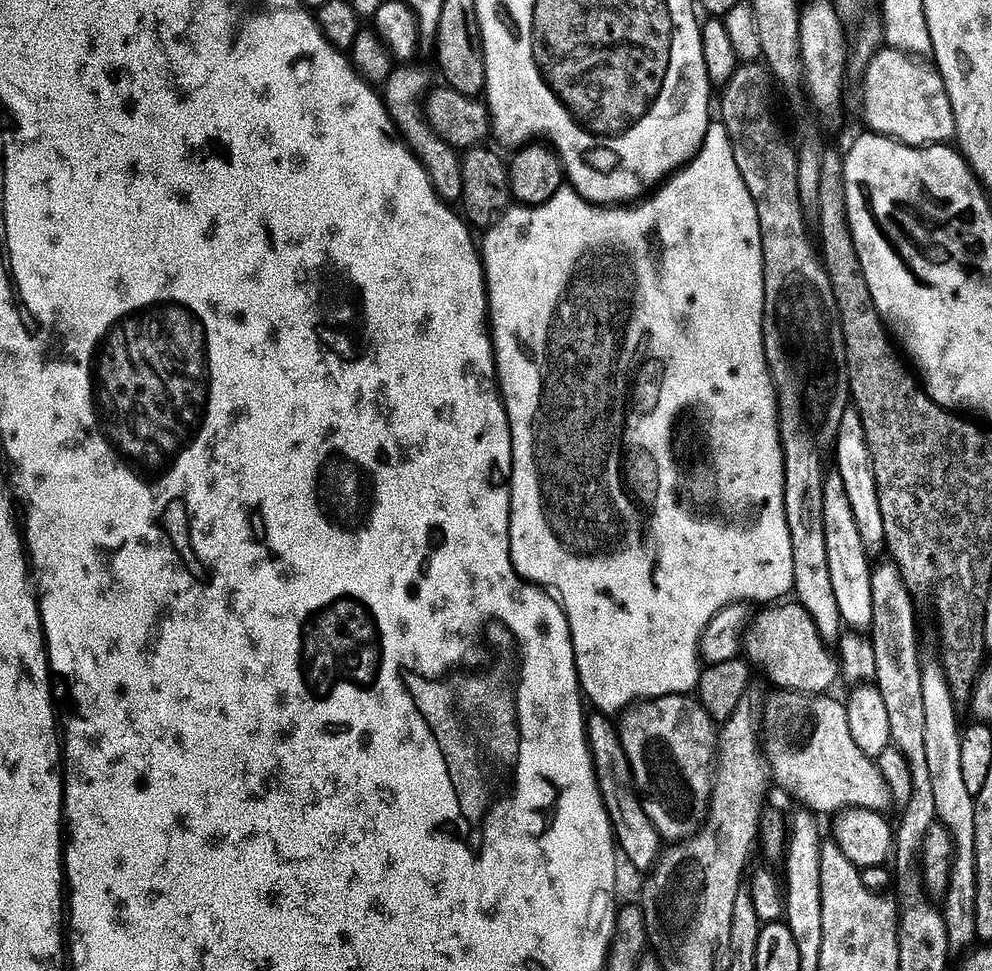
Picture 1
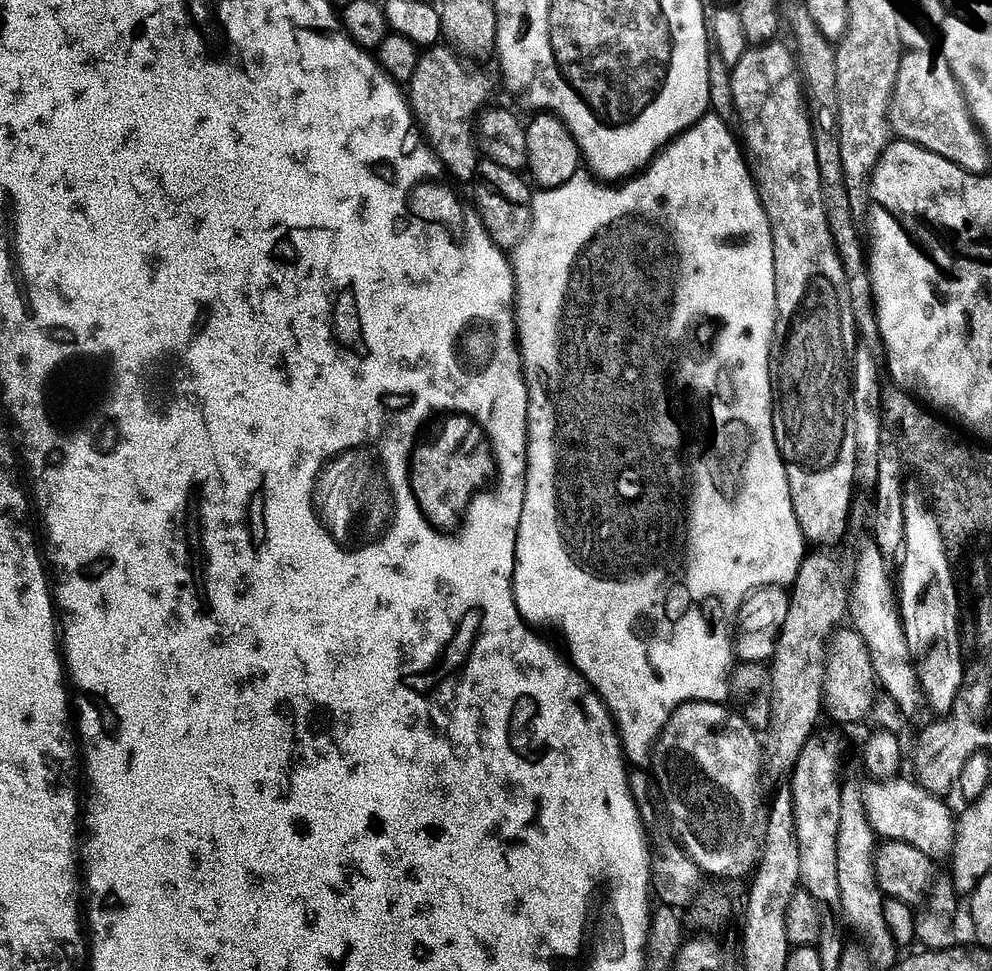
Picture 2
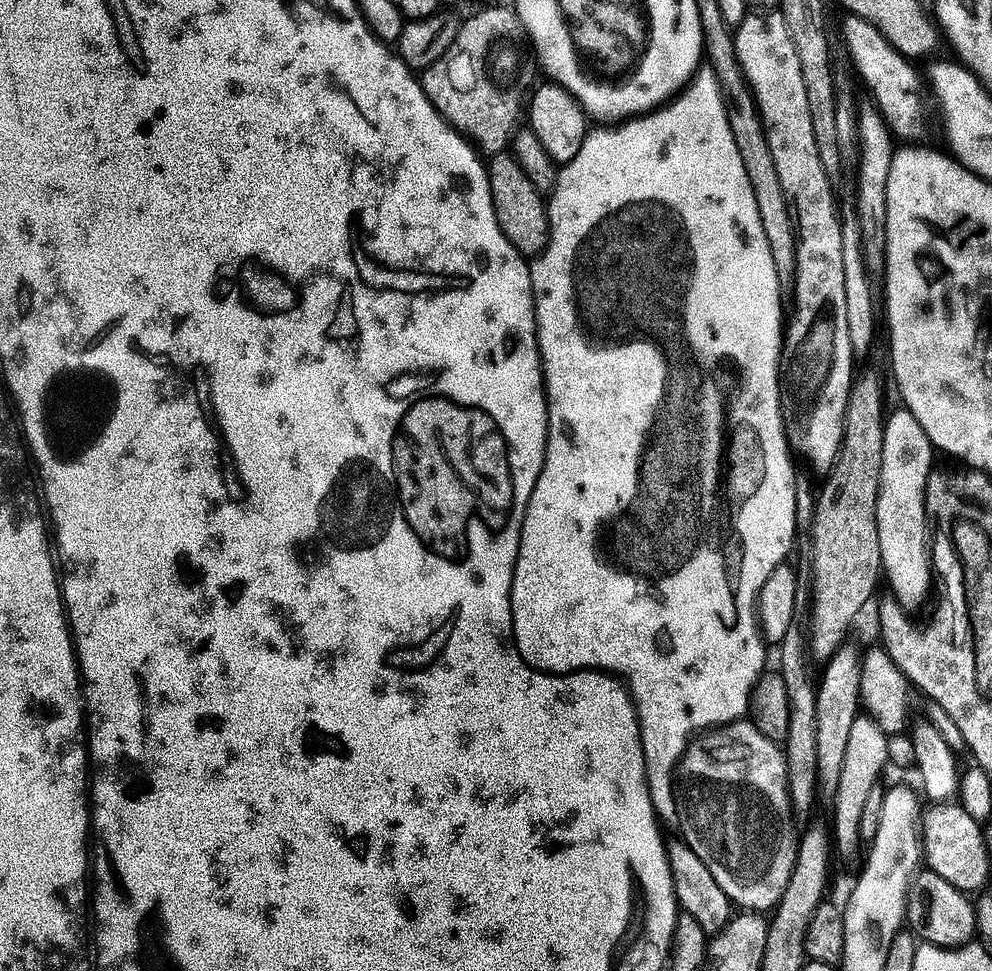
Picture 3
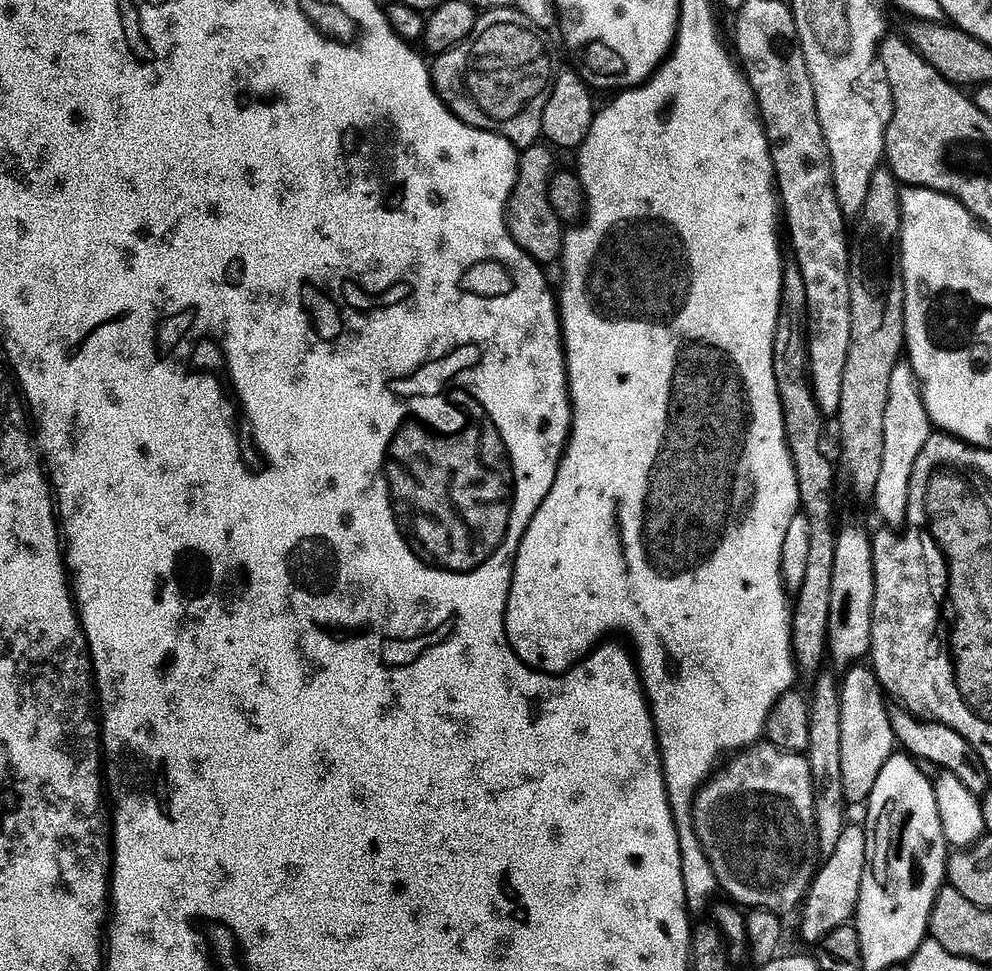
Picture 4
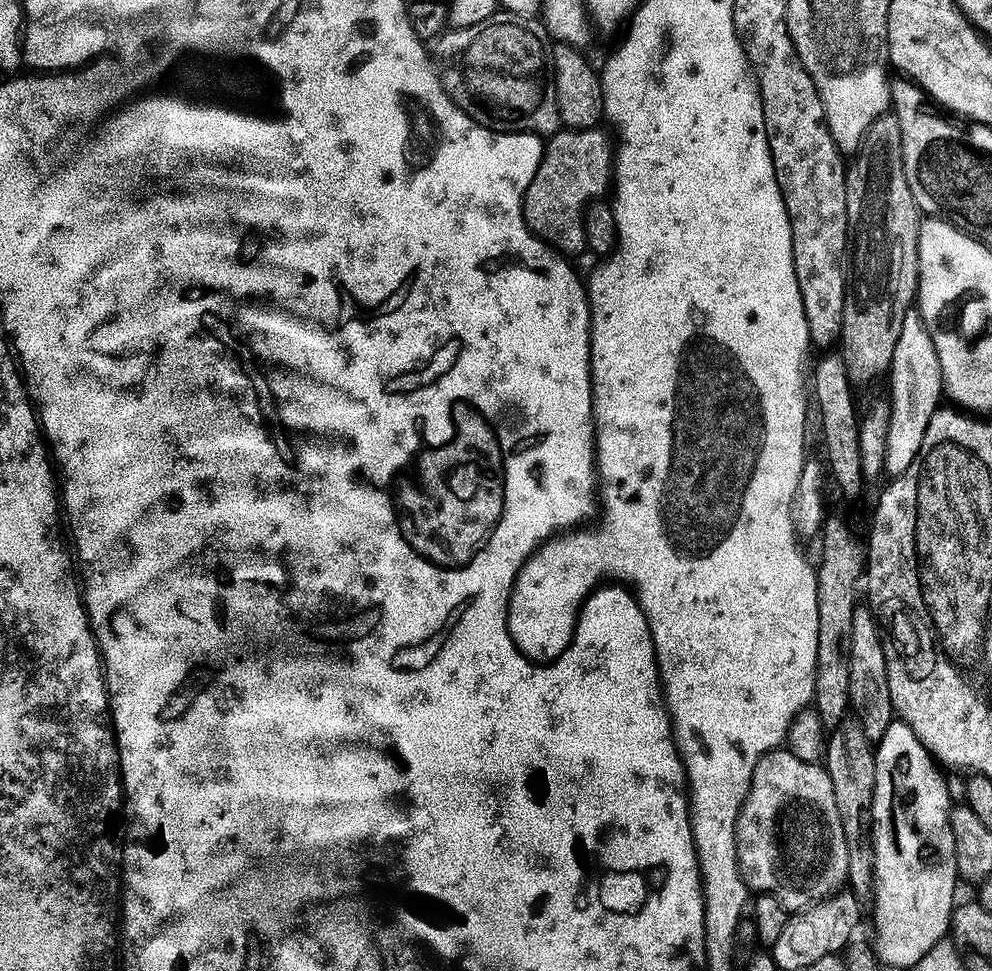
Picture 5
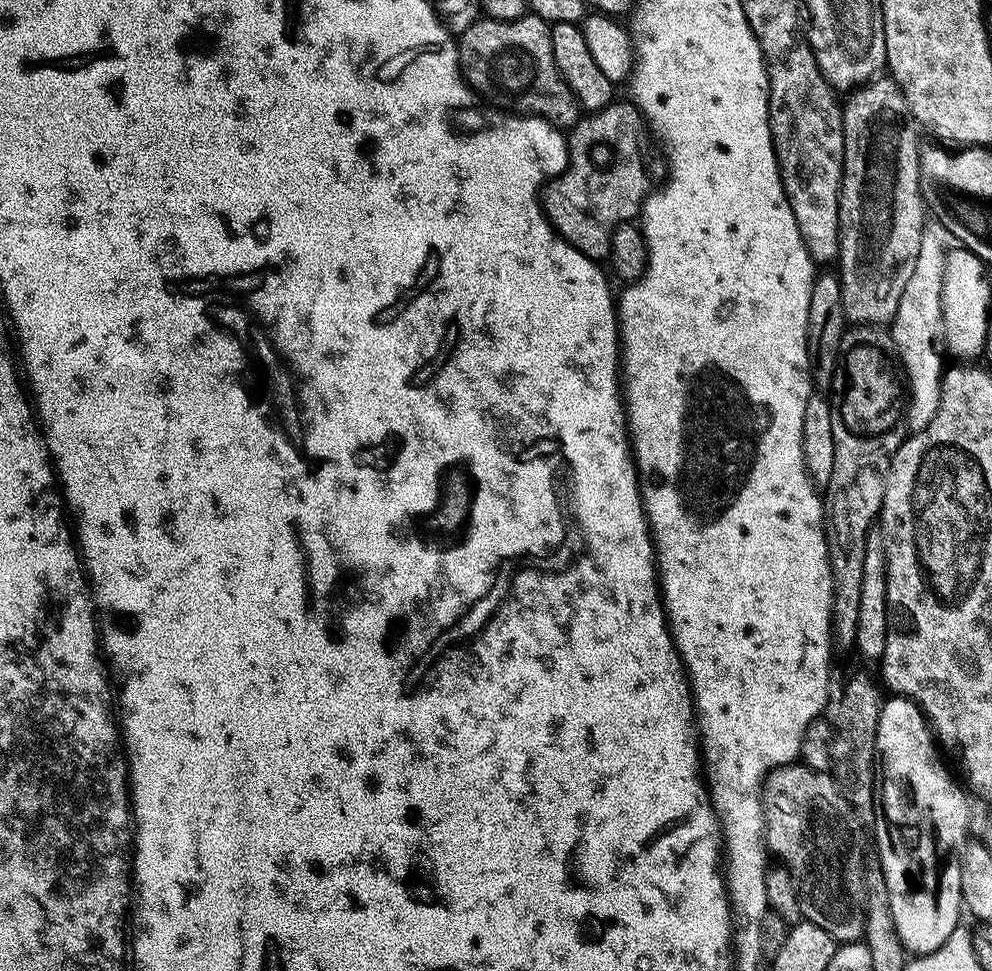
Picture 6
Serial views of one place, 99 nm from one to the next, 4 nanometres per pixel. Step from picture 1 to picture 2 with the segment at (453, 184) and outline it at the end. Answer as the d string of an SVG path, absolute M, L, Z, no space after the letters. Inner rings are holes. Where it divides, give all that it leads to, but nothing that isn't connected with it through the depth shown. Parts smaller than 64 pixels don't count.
M433 46L423 53L418 62L418 70L414 70L414 78L406 86L406 95L408 102L412 106L412 112L416 115L416 123L420 126L420 131L424 133L424 139L428 141L436 150L436 157L440 160L444 166L445 173L453 181L461 180L462 183L471 185L476 178L476 171L480 165L482 155L480 153L480 147L477 144L477 119L485 109L489 107L490 101L488 99L492 96L492 80L484 72L479 72L465 57L457 54L451 47L448 46Z

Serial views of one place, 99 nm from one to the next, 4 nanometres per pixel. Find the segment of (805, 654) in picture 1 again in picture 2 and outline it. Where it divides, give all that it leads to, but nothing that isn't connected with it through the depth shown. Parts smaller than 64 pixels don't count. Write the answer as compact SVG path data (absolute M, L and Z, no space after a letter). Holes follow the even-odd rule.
M844 626L831 637L826 648L824 703L826 712L844 724L867 721L878 697L876 671L870 662L868 647L851 627Z

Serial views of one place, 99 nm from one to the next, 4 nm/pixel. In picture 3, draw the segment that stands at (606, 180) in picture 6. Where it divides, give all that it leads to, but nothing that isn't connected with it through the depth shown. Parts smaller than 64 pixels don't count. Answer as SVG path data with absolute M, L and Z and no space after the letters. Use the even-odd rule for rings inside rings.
M501 154L491 157L488 177L502 234L506 234L506 238L519 250L521 256L535 258L541 255L548 244L548 209L545 197L540 195L533 182L523 173L523 167L515 155Z

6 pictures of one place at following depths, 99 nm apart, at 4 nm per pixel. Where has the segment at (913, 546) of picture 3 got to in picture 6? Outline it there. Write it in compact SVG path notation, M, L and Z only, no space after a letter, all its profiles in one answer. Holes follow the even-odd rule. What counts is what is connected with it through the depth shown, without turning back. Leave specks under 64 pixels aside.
M925 235L914 278L910 278L910 283L906 285L906 294L902 294L902 306L898 306L896 319L890 325L892 337L900 351L900 360L904 363L906 384L910 389L910 399L906 404L906 428L912 434L919 434L926 430L926 426L930 426L930 422L934 422L934 414L938 414L940 400L944 397L942 382L946 363L944 364L945 353L942 351L942 341L945 339L942 298L946 247L944 248L945 237L940 236Z

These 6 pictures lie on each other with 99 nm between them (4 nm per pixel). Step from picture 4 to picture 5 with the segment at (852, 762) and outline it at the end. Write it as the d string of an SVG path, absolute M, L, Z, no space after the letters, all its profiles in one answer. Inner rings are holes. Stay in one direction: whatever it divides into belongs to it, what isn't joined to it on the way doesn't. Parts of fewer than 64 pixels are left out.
M857 607L854 614L854 638L850 642L850 698L851 711L860 721L866 734L873 742L878 742L894 723L890 680L886 666L886 650L876 613L871 607Z

